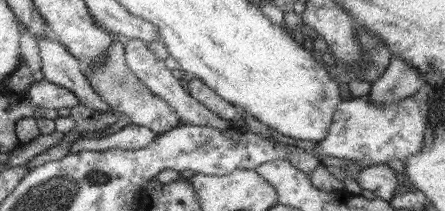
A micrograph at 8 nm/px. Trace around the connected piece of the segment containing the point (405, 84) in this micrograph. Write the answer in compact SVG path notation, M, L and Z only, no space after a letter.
M391 55L382 74L374 79L366 97L370 102L386 106L391 102L413 96L424 84L425 78L411 64L399 56Z

